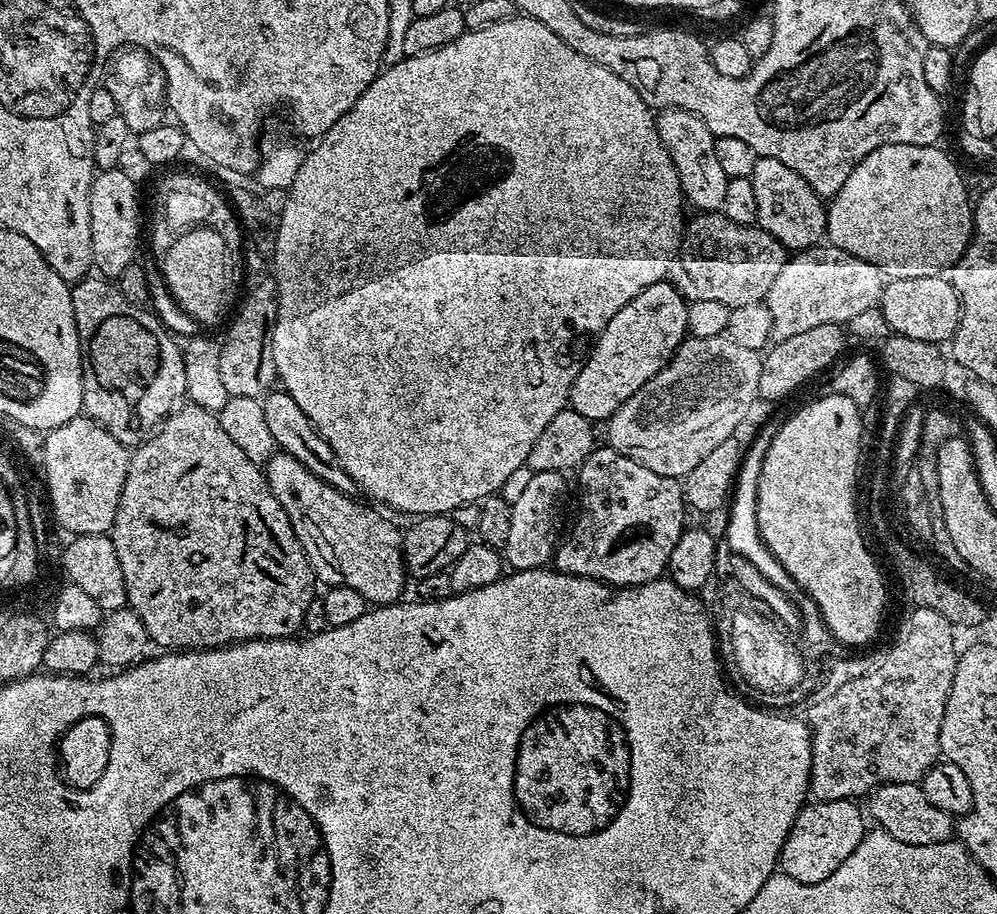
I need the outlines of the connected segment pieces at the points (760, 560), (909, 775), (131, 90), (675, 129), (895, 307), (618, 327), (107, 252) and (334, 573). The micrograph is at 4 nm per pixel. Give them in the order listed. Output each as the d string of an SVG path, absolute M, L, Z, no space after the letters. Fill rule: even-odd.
M776 412L760 429L758 427L755 429L752 444L748 447L747 454L744 455L740 475L737 476L734 485L734 495L730 500L732 513L728 516L728 544L732 547L731 551L735 555L749 560L758 570L758 574L762 574L762 578L766 578L771 584L778 586L778 590L782 590L788 596L789 600L795 604L797 612L800 613L802 628L808 631L809 650L824 652L828 648L827 640L830 640L830 633L828 624L820 613L820 607L816 605L812 595L792 577L790 570L786 570L786 566L782 566L782 562L778 562L775 554L768 549L766 542L760 536L760 527L756 521L756 495L758 494L762 462L766 458L766 450L770 450L770 442L774 438L774 434L778 434L778 430L782 430L785 419L785 413Z
M928 608L911 609L912 613L904 620L904 625L896 632L896 641L892 649L884 656L884 661L877 668L869 667L863 676L850 678L846 686L840 687L834 694L822 698L822 702L811 702L807 705L808 716L806 723L812 734L812 778L810 781L810 796L813 801L818 800L850 800L855 801L856 796L867 797L881 784L920 784L927 772L941 759L940 731L942 730L942 718L946 714L946 702L950 698L950 686L954 682L954 670L956 669L956 636L954 627L941 620L935 612Z
M124 44L114 49L108 60L102 84L114 98L117 115L126 122L131 133L139 134L156 128L163 121L162 110L166 100L164 71L160 64L139 44Z
M661 108L656 116L656 129L662 146L674 162L674 170L680 179L680 190L685 201L688 200L700 212L714 212L722 209L722 198L726 198L729 178L722 170L714 154L716 137L712 131L694 114L681 108Z
M943 275L889 279L885 283L878 307L895 335L918 338L918 342L943 345L951 341L960 325L960 295L956 293L951 279Z
M667 279L659 280L654 286L646 286L642 294L630 298L610 322L606 322L604 329L595 337L596 345L588 356L588 361L579 365L576 377L572 383L572 399L570 406L578 414L593 422L607 421L609 416L634 394L634 390L642 390L658 370L662 370L668 364L668 359L676 353L676 347L686 339L687 310L689 301Z
M119 167L97 171L88 191L90 220L124 220L124 224L100 224L100 228L96 228L96 255L92 257L92 262L97 269L100 267L102 271L109 272L104 274L112 278L119 277L137 259L136 223L140 220L140 200L136 197L136 184L126 173L120 171Z
M281 450L273 452L267 463L263 465L264 477L268 480L270 490L278 502L282 502L282 510L290 518L290 526L294 526L294 534L308 555L315 579L324 586L341 584L350 586L350 590L358 590L362 598L372 606L394 604L401 599L406 581L404 552L400 548L401 529L395 528L375 507L367 508L364 504L355 504L353 497L340 492L334 486L316 477L297 458Z

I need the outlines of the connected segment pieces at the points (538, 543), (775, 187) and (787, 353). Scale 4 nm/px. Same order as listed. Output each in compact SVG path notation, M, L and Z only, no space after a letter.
M535 472L520 497L511 503L509 537L502 550L505 563L511 569L534 569L551 563L560 540L558 528L566 500L565 480L560 472Z
M762 156L754 162L750 179L754 186L754 199L758 201L756 224L762 230L766 230L766 234L776 238L784 248L791 250L793 253L802 252L806 248L817 247L825 239L828 231L826 204L821 196L810 186L810 182L806 182L806 178L800 177L799 174L794 174L794 170L790 170L790 166L778 162L778 158Z
M827 324L813 326L803 334L794 334L785 340L775 341L762 356L762 374L758 378L759 399L780 400L783 396L790 395L795 388L802 387L823 368L831 369L845 355L844 336L846 337L846 332L841 325Z

